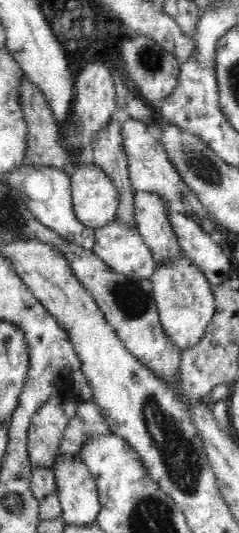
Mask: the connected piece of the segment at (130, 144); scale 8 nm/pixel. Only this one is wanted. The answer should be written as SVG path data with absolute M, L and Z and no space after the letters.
M134 119L127 120L121 127L124 149L128 160L128 171L130 182L134 190L150 192L160 196L169 208L178 209L185 215L187 211L183 208L183 180L177 169L169 160L168 154L158 141L157 133L152 127Z

